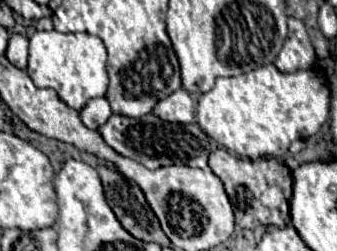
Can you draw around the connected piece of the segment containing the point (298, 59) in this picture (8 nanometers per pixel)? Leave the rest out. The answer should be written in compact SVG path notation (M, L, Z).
M288 18L288 36L286 42L276 56L274 64L280 72L296 72L304 68L316 68L316 54L306 32L306 26L298 18Z

